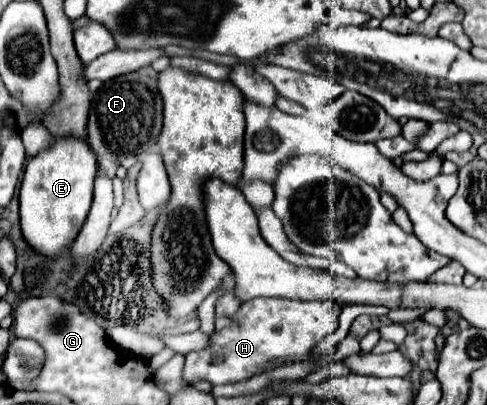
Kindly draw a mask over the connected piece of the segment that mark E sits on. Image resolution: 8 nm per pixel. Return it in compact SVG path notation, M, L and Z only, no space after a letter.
M55 137L49 149L27 161L19 193L21 231L35 251L57 257L77 237L91 209L95 163L95 153L83 137Z

